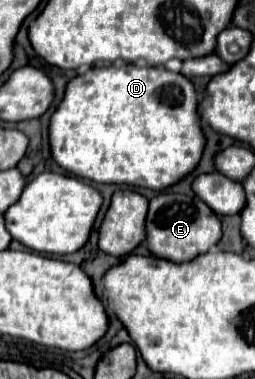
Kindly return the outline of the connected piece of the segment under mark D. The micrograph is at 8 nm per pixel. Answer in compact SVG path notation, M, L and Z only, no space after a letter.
M125 64L125 66L101 66L101 68L91 68L85 74L79 74L75 78L71 78L65 86L65 96L59 102L59 106L53 110L51 118L49 118L49 146L51 146L51 156L53 160L67 172L97 182L97 184L127 184L127 186L137 186L137 188L151 188L155 192L175 184L179 178L187 176L199 162L203 146L205 146L205 138L199 126L199 116L195 112L195 104L197 104L197 94L193 84L183 76L183 74L173 74L169 70L165 70L163 66L135 66L135 64Z

